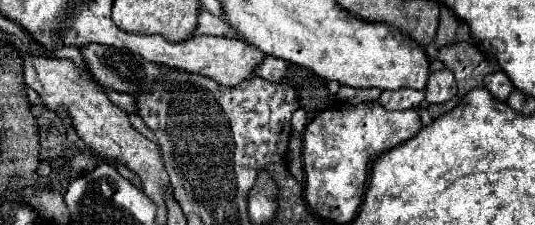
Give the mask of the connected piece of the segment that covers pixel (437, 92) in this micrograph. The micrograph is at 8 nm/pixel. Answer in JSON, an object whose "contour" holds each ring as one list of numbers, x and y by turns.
{"contour":[[443,68,439,72,431,72,429,84,425,88,425,100,429,104,443,104,457,94,457,84,453,72]]}

